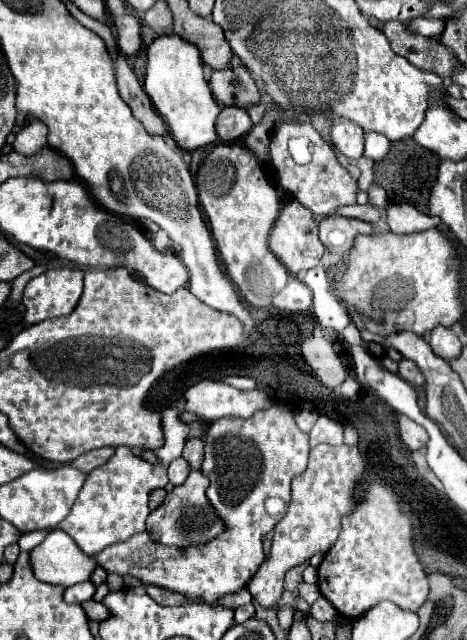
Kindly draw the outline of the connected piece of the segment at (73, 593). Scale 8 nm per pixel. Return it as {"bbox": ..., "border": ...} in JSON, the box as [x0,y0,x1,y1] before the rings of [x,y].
{"bbox":[65,580,97,604],"border":[[[91,580],[81,582],[81,584],[77,584],[77,586],[69,586],[69,588],[65,590],[65,602],[83,604],[83,602],[87,602],[87,600],[93,598],[95,590],[97,590],[97,588],[95,588],[95,584],[93,584]]]}

